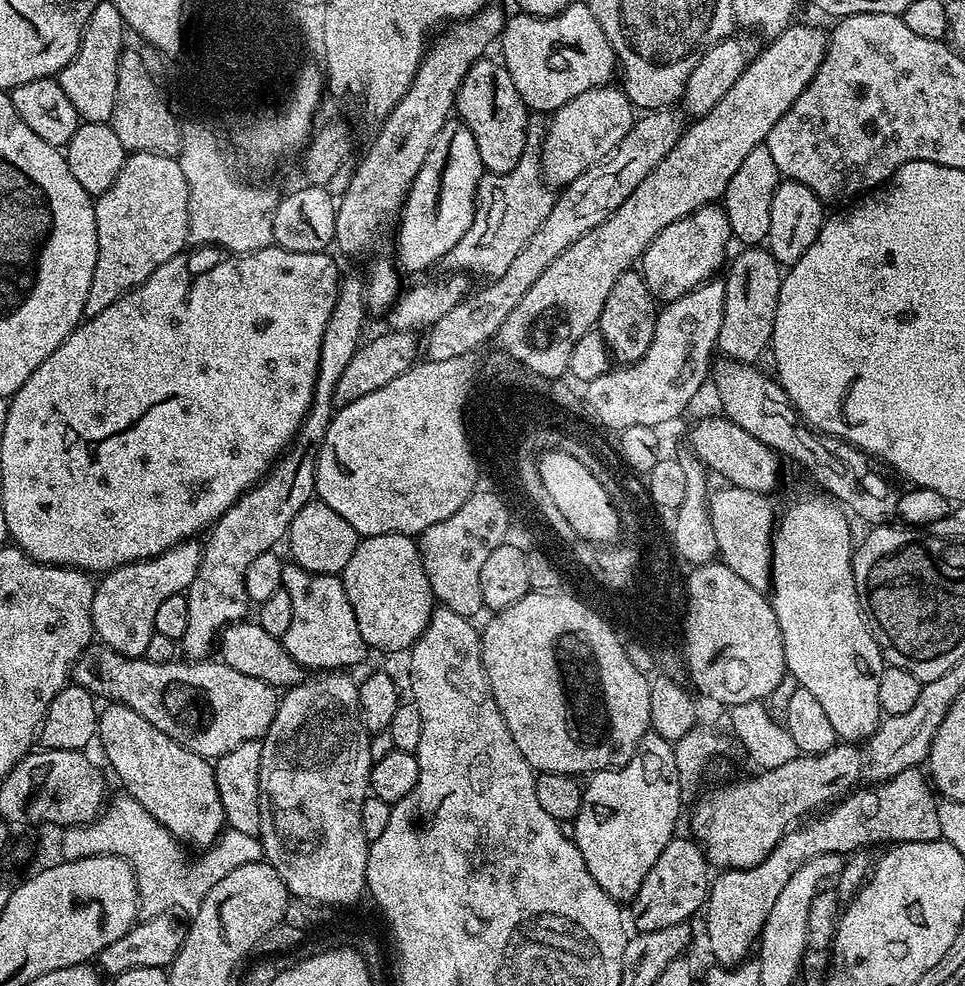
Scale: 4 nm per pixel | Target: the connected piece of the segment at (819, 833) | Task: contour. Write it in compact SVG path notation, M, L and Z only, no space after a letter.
M919 767L894 774L891 780L872 787L876 789L859 788L849 791L838 803L820 814L825 816L817 815L812 818L817 820L809 819L804 822L809 824L801 823L785 832L778 846L774 846L771 854L758 866L729 868L721 871L717 880L715 877L711 881L702 917L705 920L704 936L717 965L735 966L745 963L753 955L778 894L808 859L831 852L851 854L868 850L873 847L871 844L895 846L941 839L938 796L929 777Z

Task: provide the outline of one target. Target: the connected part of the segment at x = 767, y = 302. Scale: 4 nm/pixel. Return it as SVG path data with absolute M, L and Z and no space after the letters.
M748 246L740 251L744 252L731 257L726 268L728 276L723 277L724 313L716 347L721 357L737 360L743 364L756 364L759 356L769 351L772 342L782 266L773 258L767 247Z

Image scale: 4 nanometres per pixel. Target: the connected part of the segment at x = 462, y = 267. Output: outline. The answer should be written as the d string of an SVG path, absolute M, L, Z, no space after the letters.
M529 131L528 145L514 170L506 174L487 173L480 179L476 191L476 213L470 230L462 234L458 246L450 250L446 264L460 272L473 272L476 276L495 278L506 274L506 266L514 262L518 250L534 238L534 230L546 222L546 217L554 206L556 196L540 167L540 145L542 136L539 131Z

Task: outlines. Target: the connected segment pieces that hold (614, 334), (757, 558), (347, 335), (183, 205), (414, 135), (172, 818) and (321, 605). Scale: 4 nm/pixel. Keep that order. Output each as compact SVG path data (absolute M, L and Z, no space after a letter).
M639 271L623 272L618 282L614 282L614 287L610 290L610 298L606 298L602 306L598 330L602 338L606 338L606 346L617 365L627 366L638 362L644 357L646 350L650 350L650 342L654 342L657 311L657 301Z
M720 486L711 493L708 509L718 537L718 556L738 578L750 582L754 590L767 593L772 579L772 538L778 523L778 512L772 509L767 495L754 490Z
M345 275L340 281L338 290L338 302L334 302L334 314L330 314L330 322L326 324L326 334L322 334L322 350L318 358L318 378L314 382L314 394L312 404L308 407L308 413L298 426L298 430L292 436L292 442L280 453L272 469L267 472L260 481L249 488L247 492L240 495L218 518L207 533L203 541L202 562L198 566L198 574L194 582L186 593L190 602L190 619L186 621L186 634L182 641L182 652L189 661L199 662L209 655L208 651L213 651L214 641L218 633L225 626L234 624L245 619L244 616L250 609L250 601L246 594L246 570L258 554L273 551L277 547L276 543L283 541L287 537L290 526L294 518L298 518L298 510L306 506L316 496L316 463L322 442L326 438L326 430L330 426L334 415L334 390L338 386L338 378L346 370L346 365L350 363L350 358L359 350L362 341L365 339L364 316L366 317L366 305L364 303L364 280L361 277Z
M133 152L114 178L114 186L94 200L94 222L98 230L98 258L94 278L86 294L85 317L97 316L118 298L134 290L162 262L181 255L188 238L190 190L186 174L175 156L153 152Z
M495 6L483 8L475 16L469 16L466 20L457 20L451 26L445 27L436 41L431 41L430 47L425 51L424 59L420 61L418 70L414 74L414 82L410 82L410 90L402 94L398 106L390 110L390 114L379 125L376 137L368 148L368 153L360 160L356 173L348 180L344 193L338 196L338 207L336 210L336 239L335 247L341 248L348 256L366 256L370 249L380 252L384 247L389 247L391 229L397 223L400 212L404 208L404 200L408 196L410 186L422 170L422 162L426 162L426 154L430 154L430 146L442 130L442 126L453 115L456 106L456 95L462 86L462 78L474 66L474 62L485 55L488 47L497 43L498 37L504 30L506 23L506 12Z
M105 703L98 712L98 744L104 747L104 756L112 763L118 779L124 783L123 791L133 796L169 834L185 845L197 844L200 850L207 849L216 843L220 833L226 827L222 798L218 794L216 769L210 763L209 757L199 756L186 746L174 742L158 726L150 726L142 714L127 708L125 704Z
M294 562L285 563L282 570L282 586L290 594L292 619L282 637L284 649L305 670L352 670L370 655L368 644L358 630L358 618L354 618L354 606L346 598L343 579L339 575L327 576L302 570Z

